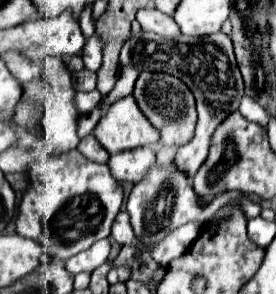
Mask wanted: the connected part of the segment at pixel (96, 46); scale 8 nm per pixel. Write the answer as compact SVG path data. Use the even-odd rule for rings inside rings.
M92 34L90 40L86 42L84 46L84 52L82 52L82 60L84 60L84 68L96 72L100 68L100 62L102 62L102 50L104 50L106 42L100 38L100 34Z

